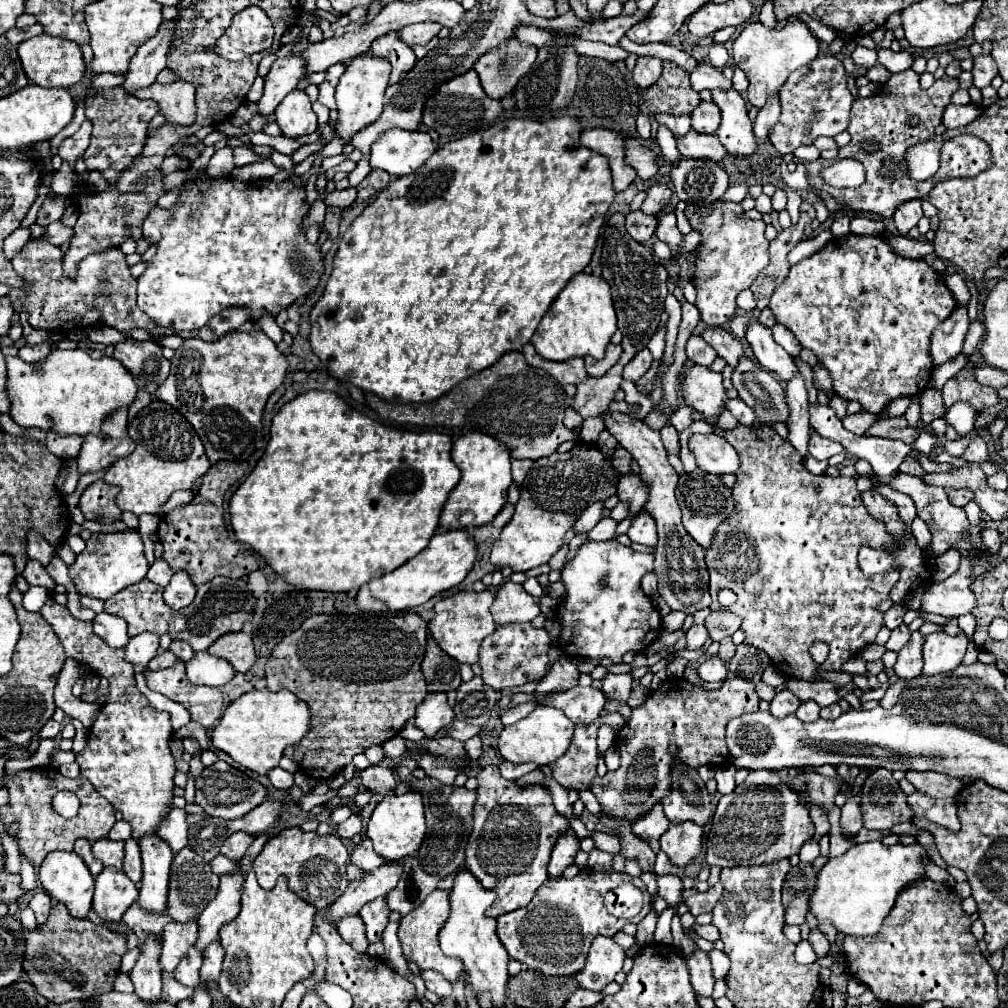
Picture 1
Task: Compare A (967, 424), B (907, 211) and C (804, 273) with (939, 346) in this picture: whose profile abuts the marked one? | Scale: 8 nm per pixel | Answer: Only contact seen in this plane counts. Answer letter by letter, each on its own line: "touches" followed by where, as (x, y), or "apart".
A: apart
B: apart
C: touches (932, 334)

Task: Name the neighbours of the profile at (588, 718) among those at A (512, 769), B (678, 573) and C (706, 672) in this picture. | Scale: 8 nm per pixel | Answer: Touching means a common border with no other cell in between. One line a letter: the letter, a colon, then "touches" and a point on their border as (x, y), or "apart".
A: apart
B: apart
C: apart

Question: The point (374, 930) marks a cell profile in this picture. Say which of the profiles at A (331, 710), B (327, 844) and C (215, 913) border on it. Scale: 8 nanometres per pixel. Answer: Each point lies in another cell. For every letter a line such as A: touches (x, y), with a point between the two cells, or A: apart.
A: apart
B: apart
C: apart

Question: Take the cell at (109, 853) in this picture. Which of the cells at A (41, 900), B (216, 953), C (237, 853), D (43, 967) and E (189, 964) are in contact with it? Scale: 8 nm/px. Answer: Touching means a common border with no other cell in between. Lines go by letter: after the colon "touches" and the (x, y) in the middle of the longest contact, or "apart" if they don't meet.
A: apart
B: apart
C: apart
D: apart
E: apart

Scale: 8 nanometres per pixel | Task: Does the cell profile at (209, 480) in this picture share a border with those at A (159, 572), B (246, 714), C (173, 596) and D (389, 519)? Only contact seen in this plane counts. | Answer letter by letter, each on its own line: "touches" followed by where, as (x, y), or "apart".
A: touches (168, 565)
B: apart
C: touches (188, 577)
D: touches (242, 542)

